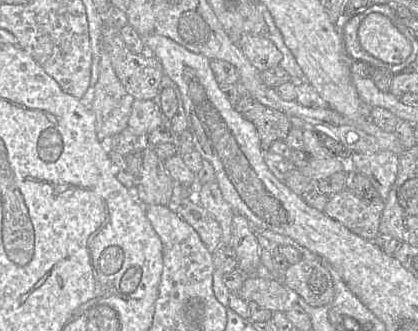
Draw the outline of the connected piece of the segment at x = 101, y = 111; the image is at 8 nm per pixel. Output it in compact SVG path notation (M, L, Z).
M101 49L99 78L94 86L91 109L95 115L95 130L100 142L128 127L132 103L131 96L112 68L109 54Z

